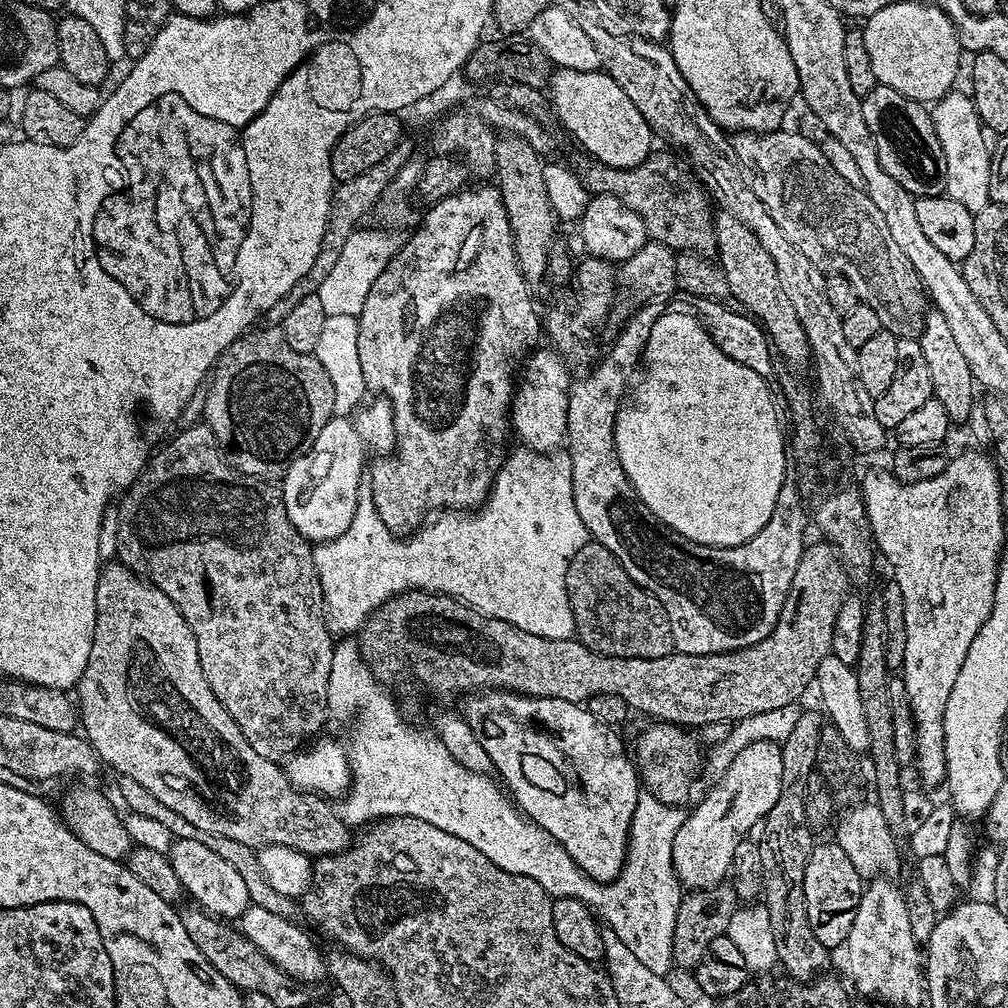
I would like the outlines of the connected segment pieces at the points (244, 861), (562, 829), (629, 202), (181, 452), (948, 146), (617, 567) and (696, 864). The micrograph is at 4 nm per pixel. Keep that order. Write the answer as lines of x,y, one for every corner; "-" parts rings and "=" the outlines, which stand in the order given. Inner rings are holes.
120,776
117,781
116,788
120,791
120,796
124,799
125,809
128,812
137,812
146,818
154,818
157,822
162,822
162,826
166,826
166,830
170,830
173,837
202,842
202,846
206,846
206,850
214,850
214,854
218,854
218,858
226,858
226,862
230,862
230,866
234,866
234,870
238,870
238,874
242,874
242,882
246,882
248,899
251,903
262,906
262,910
270,910
279,916
291,917
293,915
294,900
278,894
274,887
270,886
253,848
242,842
234,842
234,838
222,838
222,834
210,834
207,830
198,830
198,826
186,822
186,818
182,818
182,814
177,814
176,811
170,810
170,806
158,802
158,798
154,798
154,794
150,794
150,790
144,789
139,782
134,782
134,778
=
488,690
483,694
473,695
469,700
472,701
462,709
462,715
468,721
470,730
474,730
478,742
482,742
482,750
486,750
486,754
490,754
490,762
492,763
493,769
497,773
500,771
501,777
499,776
499,779
506,785
507,791
510,793
511,799
514,801
516,807
533,824
538,825
546,834
550,834
555,838
562,846
562,850
566,850
566,854
570,854
570,858
574,858
576,865
591,880
596,880
600,884
609,884
609,882
615,880
624,868
624,861
628,858
628,835
632,829
634,810
638,806
638,798
642,791
642,781
638,775
638,769
633,757
630,755
629,749
628,752
624,749
624,744
620,741
619,734
616,733
619,731
613,725
598,722
598,718
594,718
594,714
590,714
584,704
571,704
558,698
517,696
514,692
=
648,156
633,168
611,168
598,160
583,158
574,164
574,171
580,181
588,187
589,193
605,192
618,198
634,214
642,218
649,237
655,243
664,244
679,254
698,252
712,254
716,251
716,222
714,207
708,201
704,188
688,172
676,165
672,156
=
206,426
185,427
179,431
180,440
177,440
172,448
168,447
167,452
153,455
149,459
144,471
131,488
123,493
119,501
121,504
118,506
116,556
119,563
127,564
133,572
143,573
149,584
162,590
162,594
166,594
166,598
170,598
178,606
178,610
184,613
186,622
190,630
194,630
194,638
198,642
198,658
202,662
202,674
206,674
206,682
210,682
210,690
214,690
218,702
222,702
230,718
238,722
238,730
242,730
246,742
250,742
250,746
254,746
254,750
258,750
262,758
284,762
301,751
324,723
329,723
327,687
330,679
334,637
332,631
326,626
322,586
318,582
318,574
312,557
313,545
300,536
298,530
294,530
286,514
281,489
275,483
258,479
256,475
237,475
236,480
228,480
225,484
215,484
216,476
233,475
234,469
220,452
215,452
212,447
204,444
203,441
210,438
211,433
212,431
-
191,440
196,440
196,449
190,446
=
967,91
947,92
930,108
938,142
942,142
942,154
946,154
946,195
954,202
962,202
973,214
981,212
990,203
990,146
984,141
985,129
980,115
=
589,542
574,554
566,570
566,590
576,623
575,635
593,652
623,660
672,655
672,627
662,602
653,592
638,586
606,546
=
758,741
746,746
726,774
717,781
704,796
704,801
689,814
683,817
682,823
677,827
676,837
672,843
672,869
676,878
685,889
713,888
729,875
734,858
734,850
738,844
745,840
752,827
759,825
768,815
768,811
778,802
778,790
782,790
782,754
780,744
774,741

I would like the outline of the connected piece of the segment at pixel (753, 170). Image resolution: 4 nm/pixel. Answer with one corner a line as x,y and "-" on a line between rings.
777,130
775,132
762,132
762,133
754,133
754,132
737,132
735,135
731,137
732,145
734,146
734,154
738,158
738,162
740,163
741,168
746,170
746,179
748,181
748,188
752,191
755,196
759,196
761,202
766,206
766,210
770,210
770,214
774,218
774,222
778,222
778,226
782,230
782,234
786,234
786,238
790,238
790,242
792,245
800,251
801,257
806,261
809,260
809,265
812,268
821,268
825,274
835,274
837,276
844,276
846,278
846,282
850,282
850,286
854,286
854,290
856,291
856,299
861,304
865,304
866,306
870,306
870,310
874,310
874,314
878,314
878,322
880,323
881,329
885,332
894,333
901,340
915,340
919,338
922,334
922,330
924,329
924,318
926,315
926,307
924,308
924,304
926,305
926,293
924,290
924,283
918,278
918,274
914,270
914,266
910,266
910,258
906,258
906,254
902,254
902,250
898,250
898,242
894,242
894,238
890,238
890,229
886,226
886,218
882,218
881,212
878,210
878,206
874,206
874,202
870,197
868,197
867,192
864,191
863,187
851,184
850,181
847,180
846,177
840,176
840,172
835,168
834,165
831,164
830,161
824,157
824,152
819,148
818,145
815,144
812,140
807,140
806,137
803,136
800,132
784,132
785,130

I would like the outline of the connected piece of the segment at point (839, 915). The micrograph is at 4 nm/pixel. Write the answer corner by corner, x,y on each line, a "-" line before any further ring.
835,842
817,843
804,867
804,901
810,930
814,930
814,938
818,938
824,948
839,949
847,941
854,924
861,891
862,877
854,866
849,849

